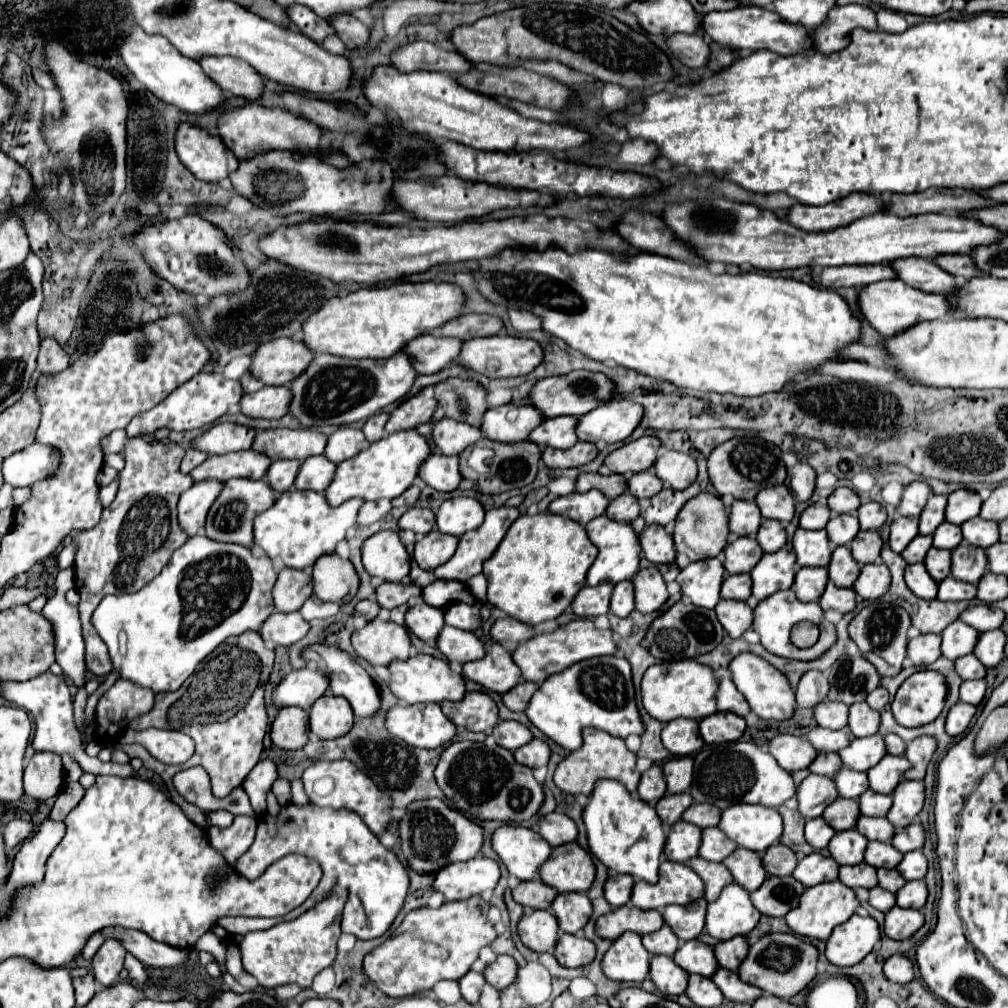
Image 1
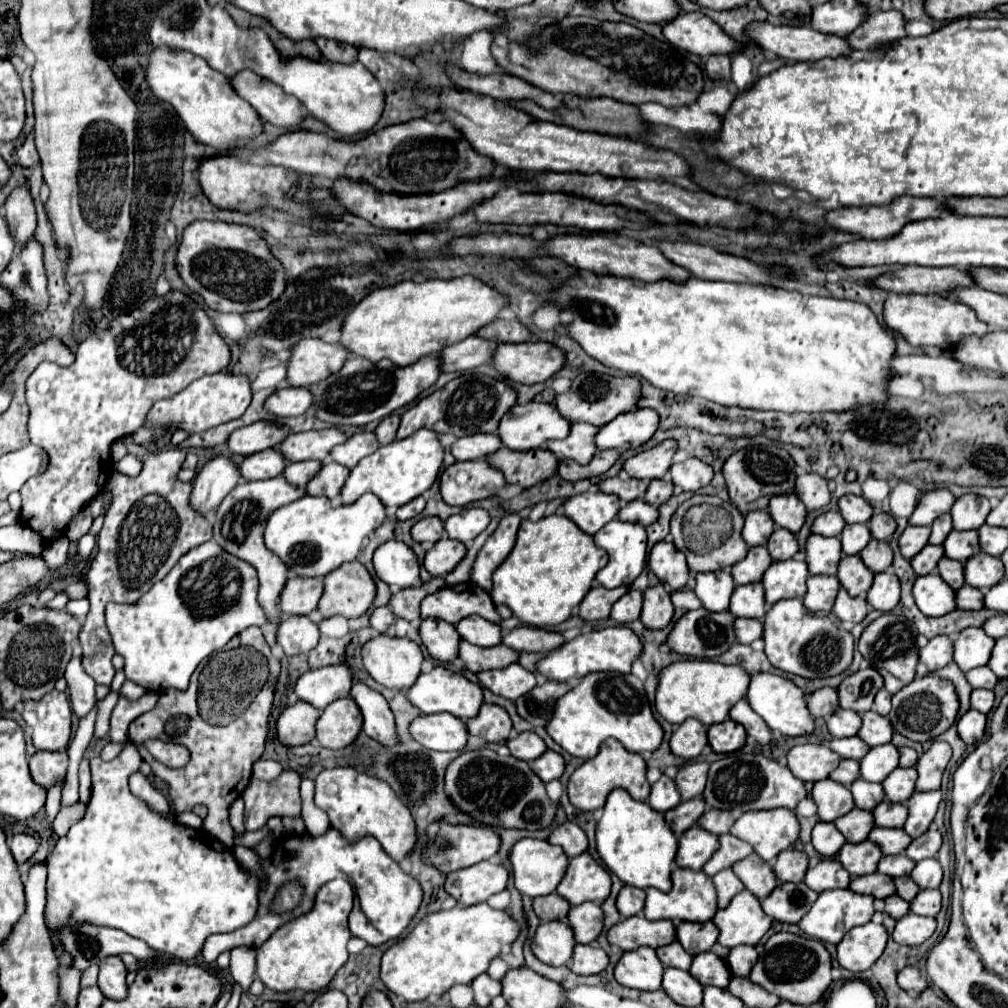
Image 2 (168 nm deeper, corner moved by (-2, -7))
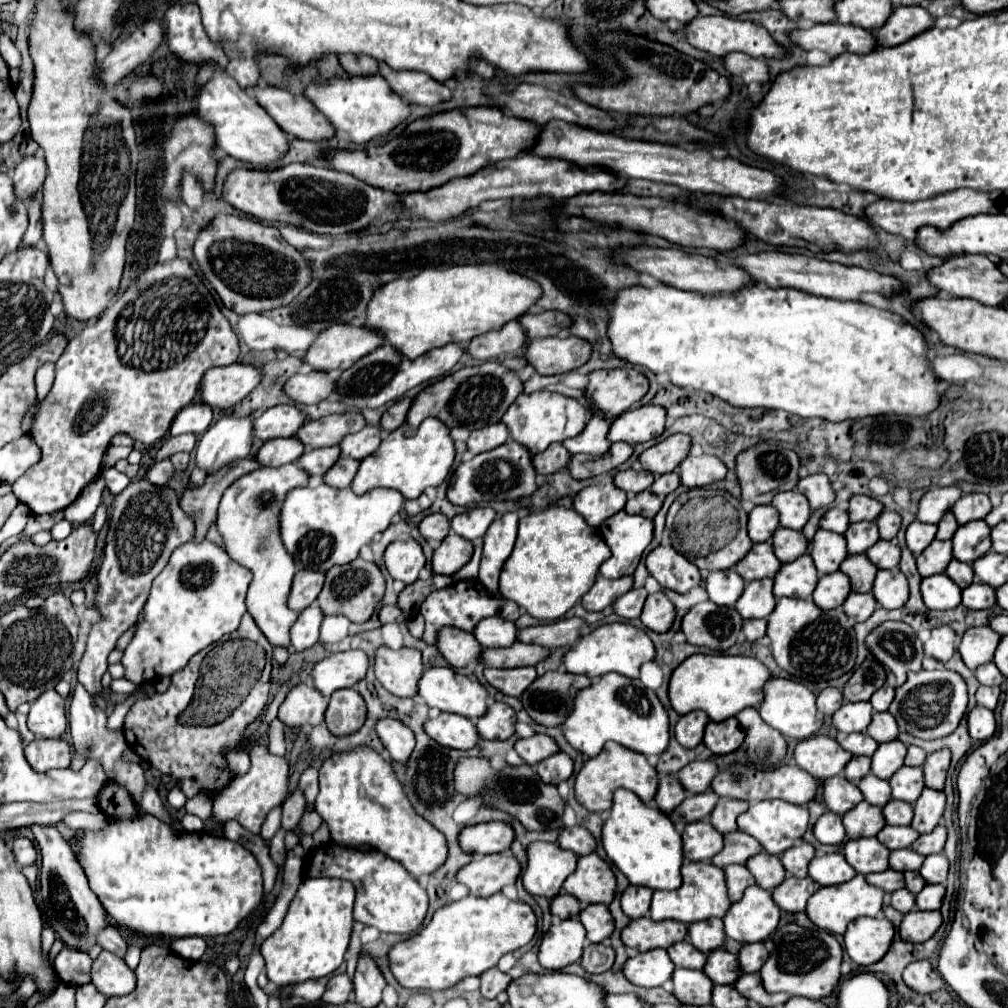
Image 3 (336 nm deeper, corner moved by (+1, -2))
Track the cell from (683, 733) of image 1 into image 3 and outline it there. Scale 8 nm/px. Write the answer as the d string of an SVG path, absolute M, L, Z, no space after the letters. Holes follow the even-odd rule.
M702 710L688 712L688 714L680 716L680 720L678 720L676 728L674 728L674 736L682 746L694 748L694 746L698 746L702 742L704 728L706 728L708 722L710 722L710 718L706 716L706 712L702 712Z

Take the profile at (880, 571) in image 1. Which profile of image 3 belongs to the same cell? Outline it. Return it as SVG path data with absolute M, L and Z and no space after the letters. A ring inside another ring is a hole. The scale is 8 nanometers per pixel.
M900 568L878 570L878 576L876 576L876 582L874 582L872 594L878 598L878 604L882 608L888 608L888 610L902 608L906 604L908 596L910 596L908 580L900 572Z

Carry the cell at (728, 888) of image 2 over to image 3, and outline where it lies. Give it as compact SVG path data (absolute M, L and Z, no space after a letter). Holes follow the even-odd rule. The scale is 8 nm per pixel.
M732 864L730 868L724 868L726 872L726 884L728 884L728 894L732 898L732 902L738 902L744 894L744 890L752 884L756 884L754 876L750 874L750 870L746 866L738 866Z

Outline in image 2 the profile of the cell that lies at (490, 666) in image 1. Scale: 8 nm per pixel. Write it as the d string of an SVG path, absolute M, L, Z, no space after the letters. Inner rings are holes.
M511 663L509 667L503 667L503 669L481 671L477 673L477 677L479 677L479 683L487 687L491 693L511 701L525 695L537 685L537 677L517 663Z

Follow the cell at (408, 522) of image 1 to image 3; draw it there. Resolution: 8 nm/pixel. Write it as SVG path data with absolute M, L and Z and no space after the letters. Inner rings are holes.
M428 514L418 528L426 540L444 540L450 532L450 520L444 514Z

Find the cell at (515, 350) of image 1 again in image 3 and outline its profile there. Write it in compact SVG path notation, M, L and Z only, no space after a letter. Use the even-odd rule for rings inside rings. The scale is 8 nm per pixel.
M536 338L528 340L524 358L538 374L564 374L584 366L592 356L592 344L584 338Z

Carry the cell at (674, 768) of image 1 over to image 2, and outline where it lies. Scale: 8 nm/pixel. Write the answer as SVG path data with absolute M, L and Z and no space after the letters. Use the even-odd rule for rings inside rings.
M689 763L679 769L675 777L675 785L683 801L693 799L703 793L703 787L707 781L707 769L709 769L709 763Z

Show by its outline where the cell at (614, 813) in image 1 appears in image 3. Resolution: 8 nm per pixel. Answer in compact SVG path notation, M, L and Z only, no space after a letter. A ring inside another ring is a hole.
M624 788L616 790L612 816L602 828L602 844L612 864L630 880L630 884L648 886L652 890L680 888L682 838L662 810L646 806L634 792Z

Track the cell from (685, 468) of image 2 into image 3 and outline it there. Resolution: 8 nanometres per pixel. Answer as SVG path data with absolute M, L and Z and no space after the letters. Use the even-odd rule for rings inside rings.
M688 456L680 468L680 478L686 488L702 488L726 478L726 464L714 456Z

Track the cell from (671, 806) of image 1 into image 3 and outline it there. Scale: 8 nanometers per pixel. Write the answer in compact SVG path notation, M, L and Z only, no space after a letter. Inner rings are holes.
M708 790L704 794L694 794L694 796L688 796L678 808L676 812L686 820L686 822L698 822L698 820L704 820L710 816L710 812L714 810L718 802L718 796Z

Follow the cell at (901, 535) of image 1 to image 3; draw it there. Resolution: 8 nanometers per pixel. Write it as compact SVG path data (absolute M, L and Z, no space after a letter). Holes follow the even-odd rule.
M914 520L906 530L906 544L908 548L918 556L936 536L938 524L924 524L920 520Z

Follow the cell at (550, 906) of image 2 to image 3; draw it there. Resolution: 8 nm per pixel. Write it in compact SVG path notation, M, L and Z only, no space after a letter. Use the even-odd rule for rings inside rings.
M560 894L558 898L552 898L552 906L550 906L552 914L560 920L566 920L566 918L578 918L578 912L582 910L582 904L570 896L570 894Z

